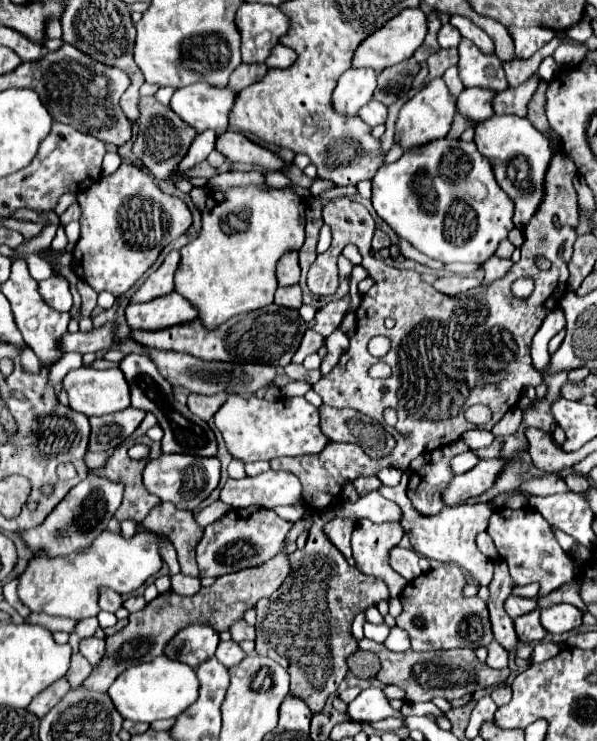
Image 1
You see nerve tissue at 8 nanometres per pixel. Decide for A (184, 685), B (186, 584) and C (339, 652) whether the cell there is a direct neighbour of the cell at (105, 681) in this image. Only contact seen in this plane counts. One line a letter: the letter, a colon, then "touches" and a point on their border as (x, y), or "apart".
A: touches (131, 666)
B: touches (185, 595)
C: touches (280, 585)

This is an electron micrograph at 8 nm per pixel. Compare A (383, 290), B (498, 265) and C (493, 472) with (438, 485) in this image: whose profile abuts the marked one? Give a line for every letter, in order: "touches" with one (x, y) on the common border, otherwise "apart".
A: touches (450, 442)
B: apart
C: touches (444, 491)

